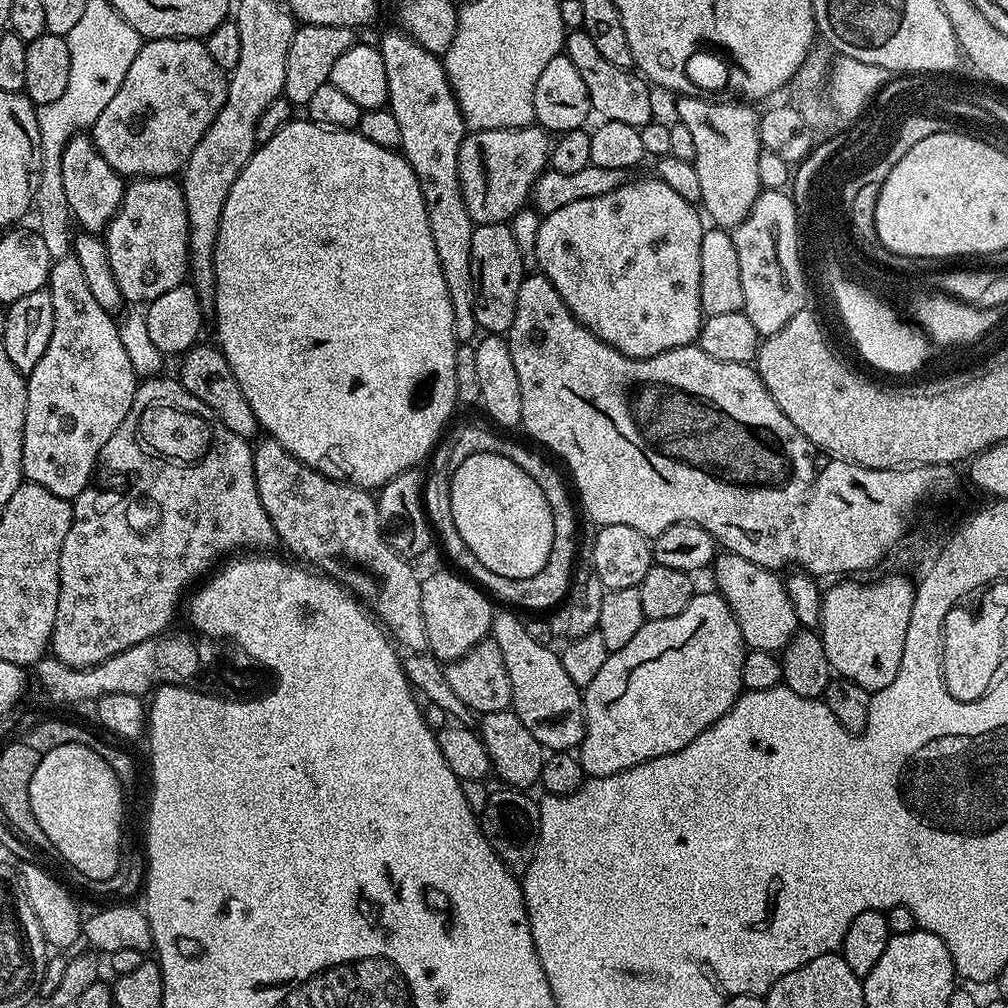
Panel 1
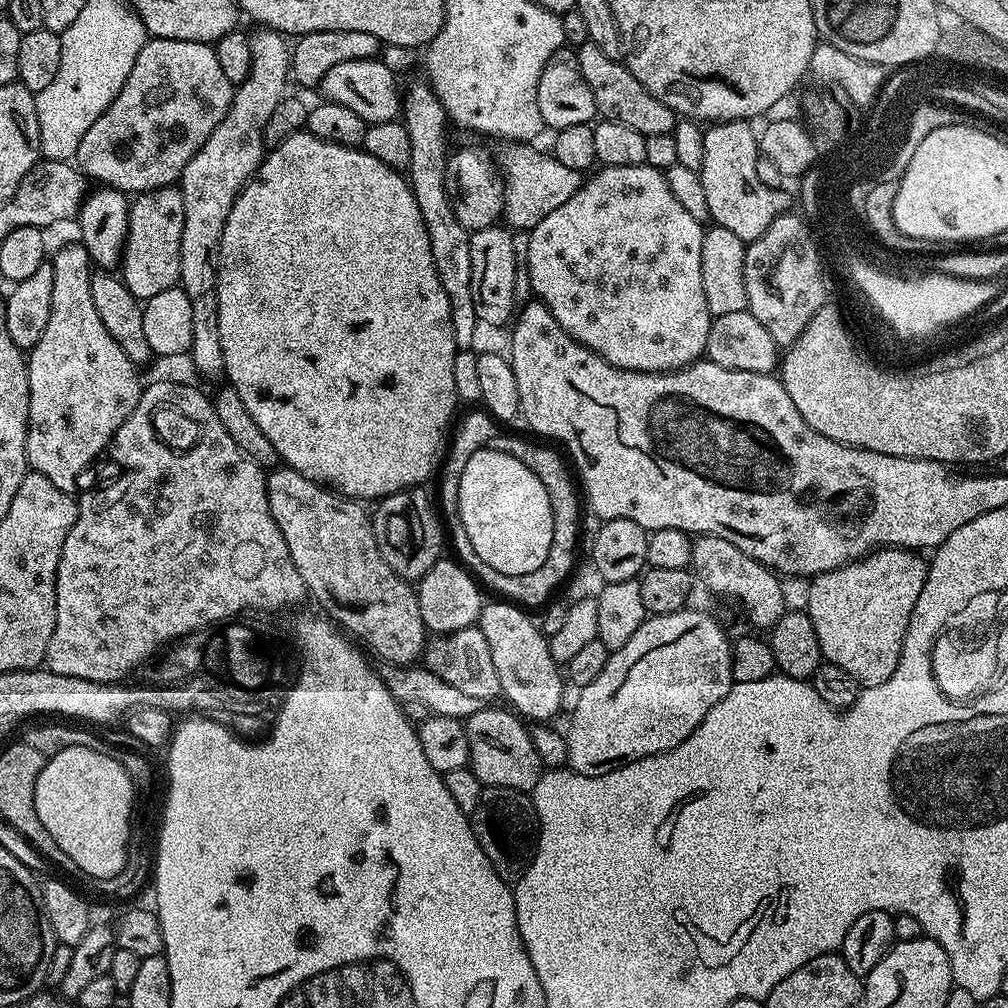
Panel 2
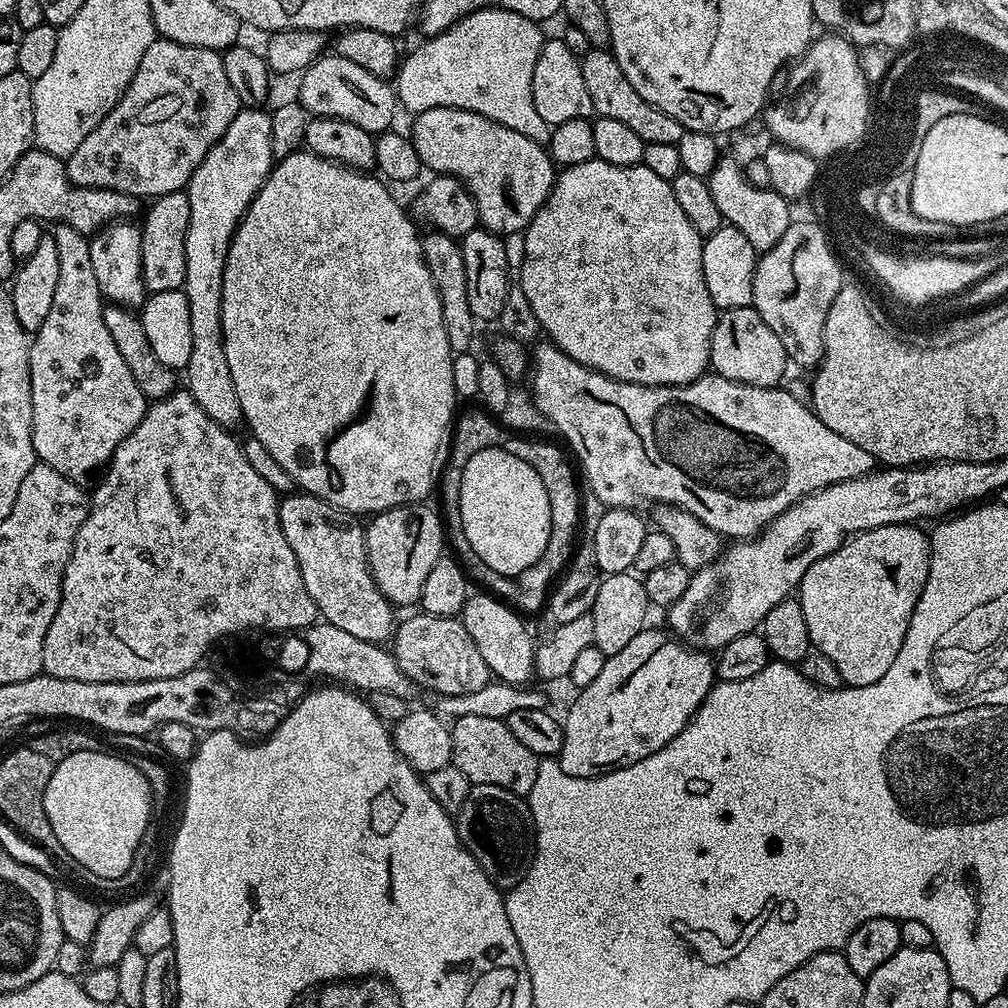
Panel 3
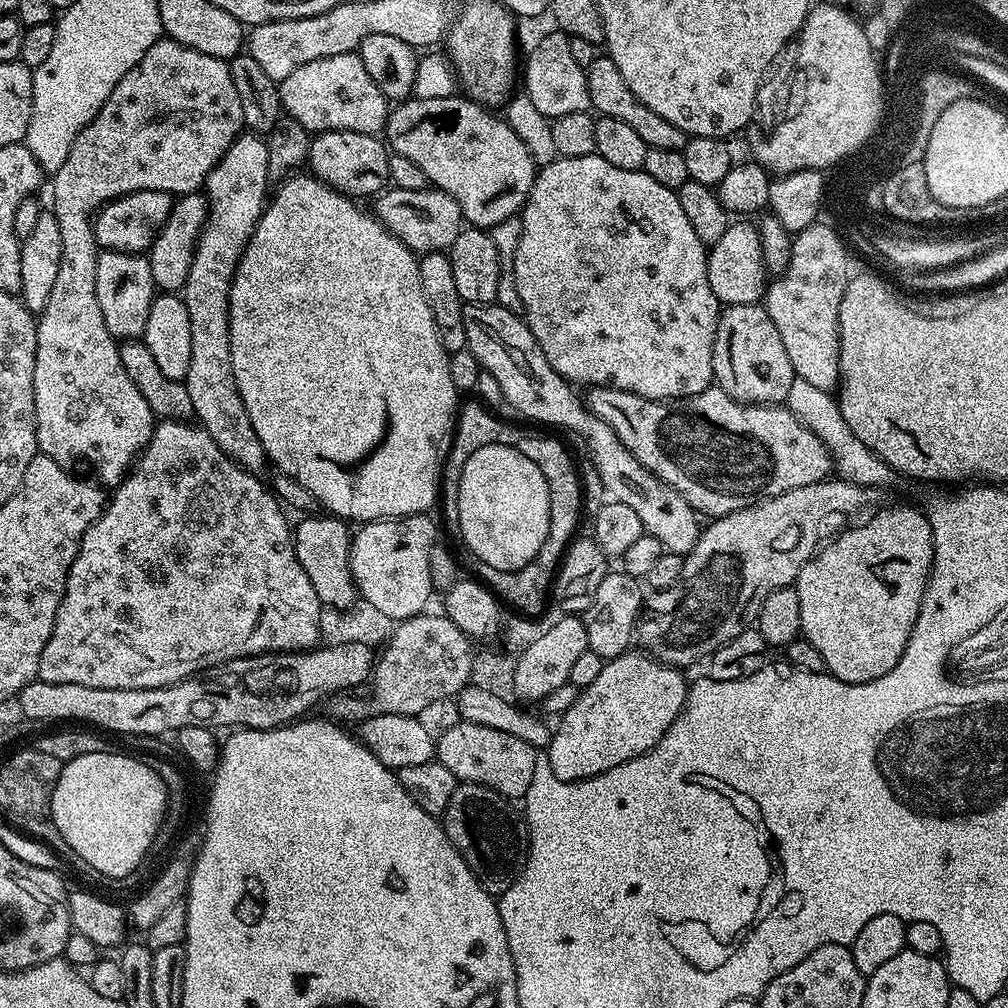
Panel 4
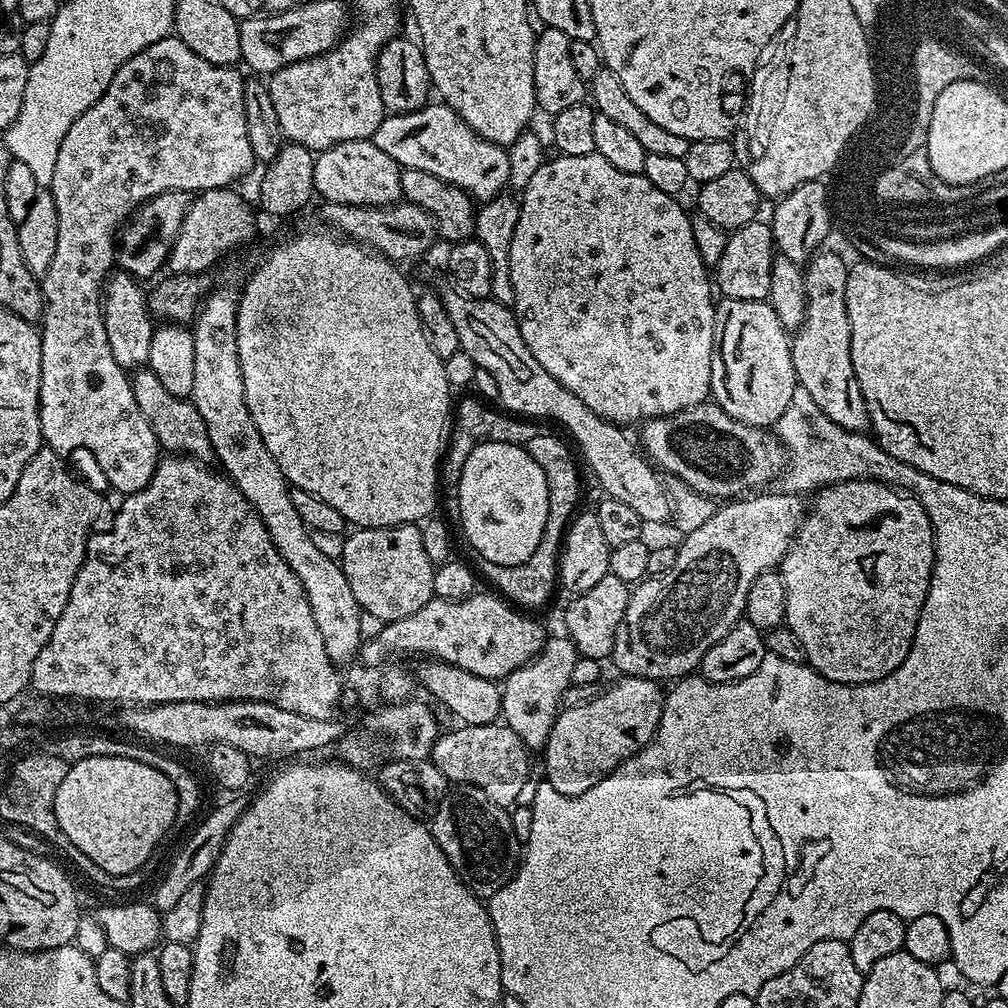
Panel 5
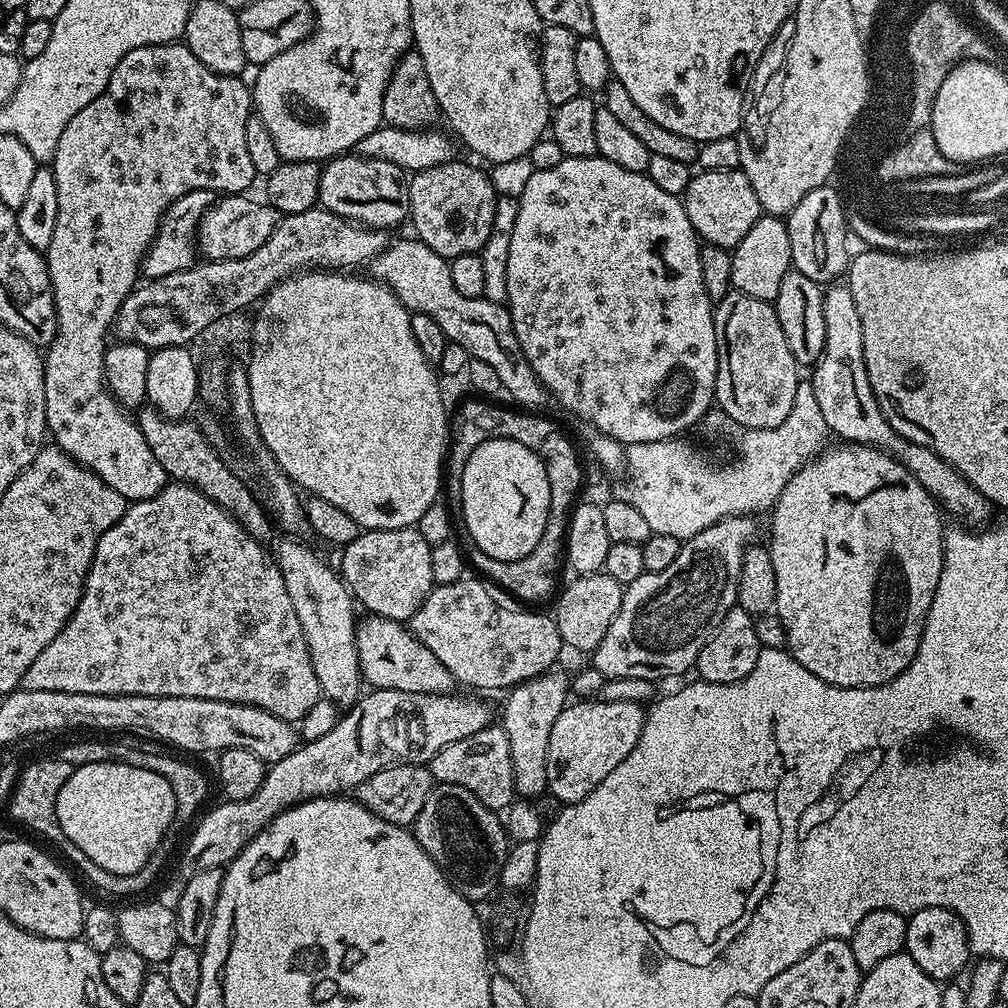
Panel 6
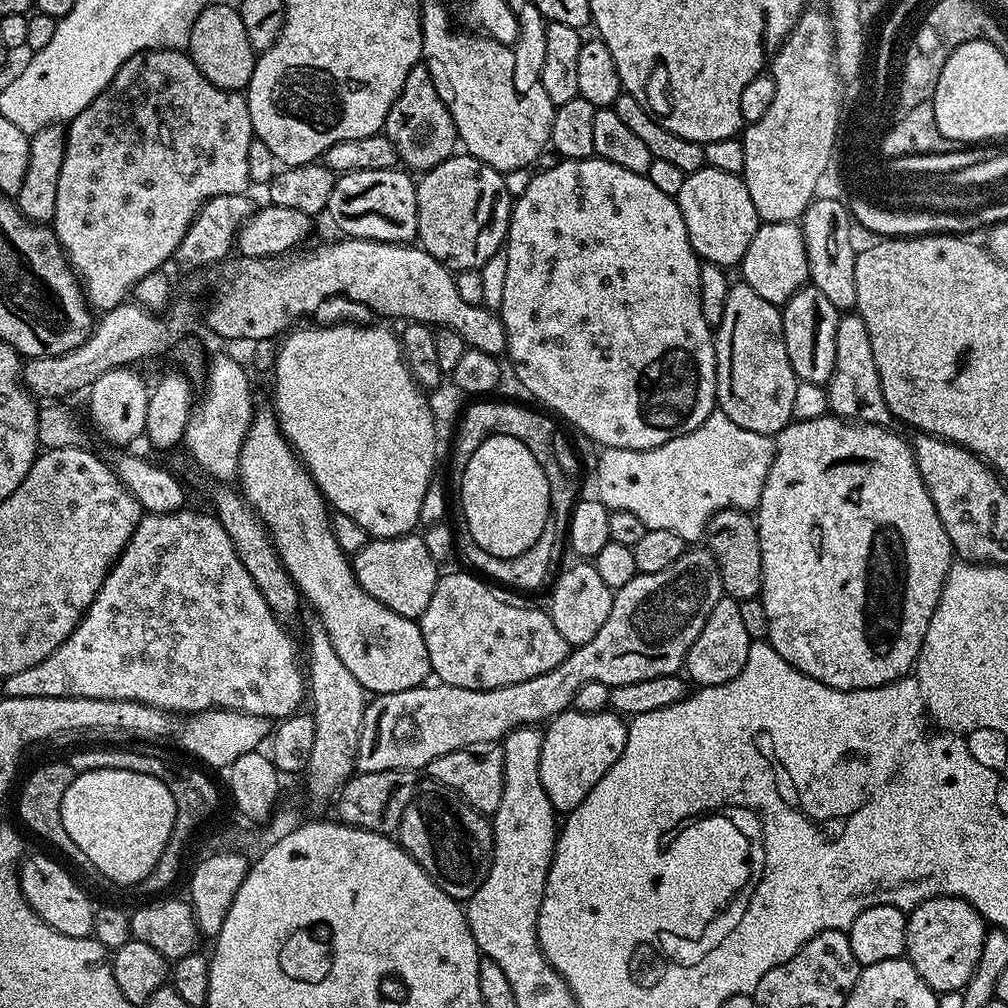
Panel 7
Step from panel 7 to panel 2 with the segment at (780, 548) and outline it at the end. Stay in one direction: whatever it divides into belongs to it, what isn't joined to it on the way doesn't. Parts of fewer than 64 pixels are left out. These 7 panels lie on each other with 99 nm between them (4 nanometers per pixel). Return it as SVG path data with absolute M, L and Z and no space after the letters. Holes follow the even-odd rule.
M877 548L862 560L811 577L806 611L818 634L821 657L842 666L864 688L886 682L898 666L910 614L928 577L928 564L920 556L907 548Z

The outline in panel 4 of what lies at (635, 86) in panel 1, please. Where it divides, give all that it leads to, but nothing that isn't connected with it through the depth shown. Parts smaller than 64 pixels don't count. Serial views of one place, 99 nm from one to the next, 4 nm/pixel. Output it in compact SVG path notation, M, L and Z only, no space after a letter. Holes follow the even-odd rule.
M607 54L596 55L594 62L586 69L586 90L590 90L593 113L606 118L618 118L618 122L631 126L642 137L642 142L646 142L650 148L682 150L688 145L690 137L687 132L674 126L674 122L666 122L666 118L662 118L662 114L654 114L654 110L650 110L650 106L646 106L632 95L630 86L626 86L626 78L622 78L622 70L618 70L618 66L614 66L614 62Z

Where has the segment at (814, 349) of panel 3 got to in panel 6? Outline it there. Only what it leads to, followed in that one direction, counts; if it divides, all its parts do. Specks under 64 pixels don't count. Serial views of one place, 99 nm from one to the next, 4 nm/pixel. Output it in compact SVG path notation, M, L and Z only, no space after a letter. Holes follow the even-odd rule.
M836 282L824 288L824 313L826 314L826 344L811 369L810 383L814 390L814 398L818 398L818 410L822 410L822 418L826 422L829 433L833 437L850 444L865 444L871 448L882 450L887 456L893 456L924 489L936 499L937 505L949 508L980 526L994 513L994 505L987 500L969 480L954 466L950 466L934 450L926 450L926 446L918 446L906 438L899 436L886 422L878 402L874 398L874 390L870 390L870 378L866 374L866 358L862 346L862 318L858 318L858 306L854 306L854 294L850 294L847 283Z

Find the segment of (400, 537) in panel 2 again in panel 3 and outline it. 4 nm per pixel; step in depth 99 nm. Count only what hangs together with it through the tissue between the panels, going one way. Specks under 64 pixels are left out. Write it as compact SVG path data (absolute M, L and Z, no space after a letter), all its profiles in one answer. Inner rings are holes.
M424 502L403 504L385 512L375 513L367 521L364 529L368 565L372 571L378 590L392 603L413 604L419 601L422 586L426 586L426 578L430 575L430 566L438 562L438 558L446 548L446 528L441 517L428 509Z

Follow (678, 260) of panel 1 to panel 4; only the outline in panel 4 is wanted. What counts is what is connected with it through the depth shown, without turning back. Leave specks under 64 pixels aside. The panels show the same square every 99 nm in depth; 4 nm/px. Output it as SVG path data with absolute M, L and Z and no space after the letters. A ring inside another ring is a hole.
M595 154L583 156L582 158L566 158L565 156L561 156L554 162L543 165L537 171L536 177L534 178L534 186L528 195L528 201L524 204L518 217L521 220L521 237L518 238L518 248L514 254L513 276L514 284L518 288L518 297L521 298L521 306L523 308L522 318L528 323L530 334L534 334L538 346L542 346L542 354L546 354L546 362L550 362L550 366L562 379L576 386L584 384L583 386L591 386L593 388L617 388L618 390L626 390L630 394L638 394L642 398L650 398L651 400L680 400L683 396L696 396L699 392L704 392L709 388L714 380L712 374L712 351L714 350L714 338L716 337L716 327L720 321L722 305L718 298L714 298L714 290L710 290L708 248L700 241L698 234L694 234L694 230L690 226L690 221L686 218L686 213L682 211L682 202L678 202L676 192L673 189L662 186L662 182L654 182L654 178L650 178L650 174L646 174L643 170L639 172L635 172L634 170L618 170L618 166L610 166L610 162L606 162L606 158Z

